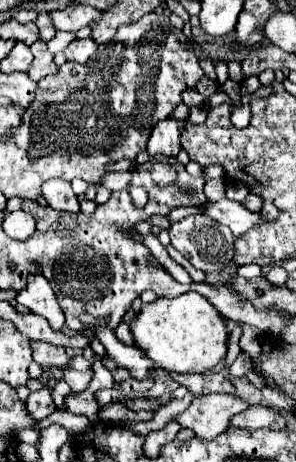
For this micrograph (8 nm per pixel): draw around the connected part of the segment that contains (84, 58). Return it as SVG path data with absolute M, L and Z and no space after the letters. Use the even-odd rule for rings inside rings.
M88 37L88 39L74 39L74 41L64 49L64 53L66 53L66 57L68 57L70 61L82 63L82 65L86 65L86 63L90 61L90 57L94 55L94 51L96 51L96 43L94 43L92 37Z

